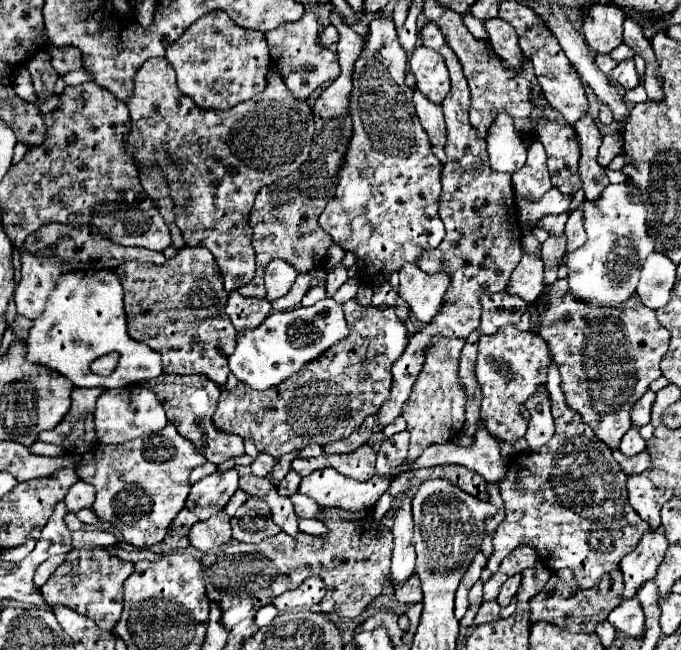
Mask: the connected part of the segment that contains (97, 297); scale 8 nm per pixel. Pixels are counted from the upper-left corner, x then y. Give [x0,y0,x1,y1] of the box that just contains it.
[25,271,163,389]

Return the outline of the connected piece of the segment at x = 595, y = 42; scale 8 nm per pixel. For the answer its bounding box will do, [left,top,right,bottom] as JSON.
[583,5,625,53]

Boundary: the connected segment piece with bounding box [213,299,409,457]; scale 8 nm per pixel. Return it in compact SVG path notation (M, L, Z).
M355 299L347 301L345 305L347 323L351 327L351 335L343 341L331 347L323 359L315 359L303 375L295 375L295 379L289 379L289 383L283 383L283 387L273 387L273 391L251 391L249 387L243 387L239 383L235 389L221 391L217 411L213 413L213 425L219 431L239 435L241 439L253 439L255 447L261 453L269 453L273 457L283 457L291 451L301 451L309 443L327 445L331 441L343 439L351 435L365 417L375 415L383 401L389 395L391 389L391 365L399 359L399 355L407 347L407 327L405 323L395 315L393 307L387 307L385 311L379 311L377 307L361 307Z

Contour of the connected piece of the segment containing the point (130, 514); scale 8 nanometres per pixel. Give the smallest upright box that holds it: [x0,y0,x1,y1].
[77,423,207,547]

